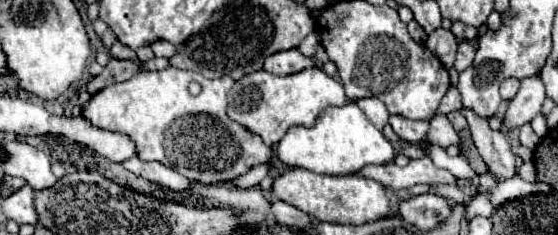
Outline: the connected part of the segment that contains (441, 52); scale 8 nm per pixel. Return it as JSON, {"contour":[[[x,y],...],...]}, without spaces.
{"contour":[[[439,27],[437,31],[433,31],[433,33],[429,35],[429,39],[427,39],[425,45],[427,45],[427,49],[429,49],[435,57],[439,57],[439,61],[441,61],[447,69],[453,67],[455,53],[457,53],[457,39],[455,39],[455,35],[453,35],[451,31]]]}

